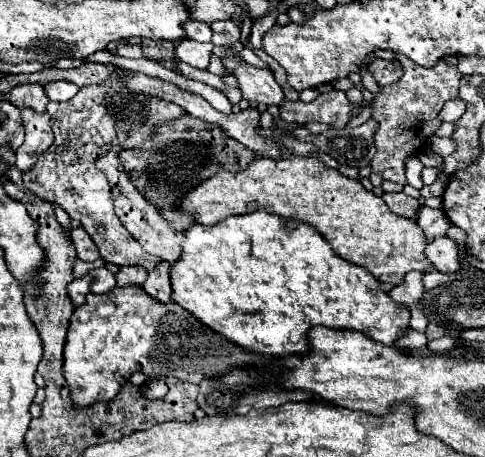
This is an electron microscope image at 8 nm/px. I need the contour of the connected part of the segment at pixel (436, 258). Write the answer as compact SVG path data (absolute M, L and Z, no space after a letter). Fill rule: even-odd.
M438 237L426 245L426 257L440 273L456 273L458 263L458 245L448 237Z

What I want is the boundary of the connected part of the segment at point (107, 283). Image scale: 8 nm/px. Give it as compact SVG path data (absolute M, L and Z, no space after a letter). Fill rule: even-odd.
M106 267L94 269L94 271L90 271L90 275L96 277L96 281L92 283L92 293L108 293L108 291L116 289L116 279Z

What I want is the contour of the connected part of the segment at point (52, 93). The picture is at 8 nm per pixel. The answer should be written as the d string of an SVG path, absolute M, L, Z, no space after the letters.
M54 81L54 83L48 83L44 85L50 101L68 101L76 91L78 87L70 81Z

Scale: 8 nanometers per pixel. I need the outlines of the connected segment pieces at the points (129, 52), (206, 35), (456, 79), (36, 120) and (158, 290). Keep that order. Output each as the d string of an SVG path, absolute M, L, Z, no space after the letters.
M119 42L115 52L121 57L137 59L142 57L142 46L141 44L128 44L124 46Z
M186 21L182 27L184 27L184 31L186 31L186 37L192 39L192 41L198 41L198 43L210 43L210 39L212 39L212 29L210 29L208 23Z
M406 59L406 71L402 79L390 87L384 87L372 103L372 117L380 123L374 135L376 155L370 161L372 173L380 175L382 179L406 185L406 159L422 149L422 145L428 143L428 139L434 135L440 125L438 113L442 105L458 97L460 79L460 71L446 61L438 61L436 67L426 69Z
M30 107L22 109L22 125L26 129L26 137L16 149L16 167L20 171L28 171L36 159L36 153L44 153L44 149L52 145L54 133L50 127L50 115L38 113Z
M162 261L160 269L152 269L152 273L148 273L148 279L142 287L152 299L156 299L160 303L172 303L172 297L170 297L172 287L170 287L170 281L168 281L168 271L170 271L168 263Z

